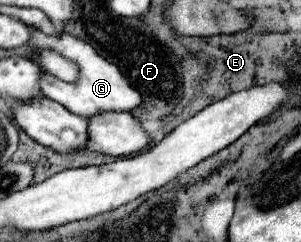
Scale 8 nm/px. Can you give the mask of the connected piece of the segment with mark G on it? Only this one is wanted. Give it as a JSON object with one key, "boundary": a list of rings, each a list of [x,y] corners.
{"boundary":[[[32,28],[32,36],[30,42],[26,44],[26,48],[30,50],[54,50],[60,56],[64,56],[66,60],[72,60],[74,64],[78,64],[80,68],[80,76],[74,84],[62,82],[56,76],[50,76],[48,72],[42,70],[42,94],[50,96],[52,100],[60,102],[64,108],[68,108],[72,114],[78,114],[82,118],[90,118],[94,114],[100,112],[108,112],[108,110],[116,110],[116,112],[130,112],[134,108],[140,106],[142,96],[138,94],[138,90],[134,90],[126,78],[122,76],[122,72],[110,64],[108,60],[104,60],[102,56],[98,56],[98,52],[94,52],[94,48],[90,44],[86,44],[84,40],[78,40],[76,36],[70,36],[68,32],[60,32],[58,36],[46,36],[44,32],[38,32],[38,28]]]}

